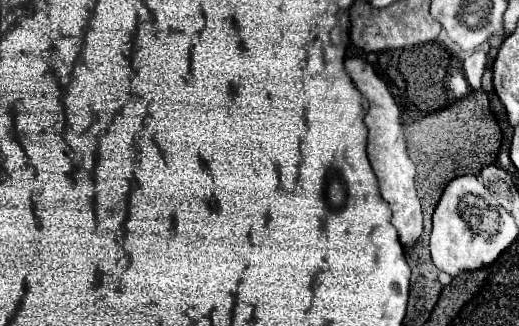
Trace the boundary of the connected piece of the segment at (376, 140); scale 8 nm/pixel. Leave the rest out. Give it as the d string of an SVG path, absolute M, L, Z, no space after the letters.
M351 57L345 61L345 69L351 75L355 87L367 97L369 101L369 113L365 115L365 125L369 129L369 139L367 139L367 155L373 165L373 171L379 179L381 187L381 197L391 205L393 217L391 223L399 233L399 241L405 249L411 249L417 245L421 233L423 233L423 213L421 213L421 203L415 193L415 163L407 155L405 149L404 125L401 121L401 110L397 107L393 95L389 93L387 85L375 75L373 67L359 59Z

